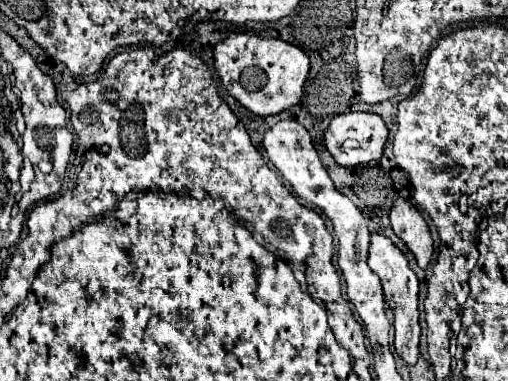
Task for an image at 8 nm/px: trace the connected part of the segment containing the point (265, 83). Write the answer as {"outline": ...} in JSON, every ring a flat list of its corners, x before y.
{"outline":[[230,34,214,46,214,70,236,102,256,116,268,116,298,104,310,70,310,60,298,46,292,46,280,38]]}

